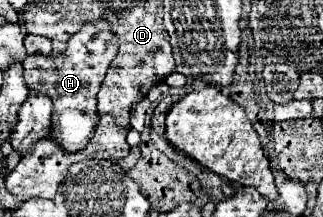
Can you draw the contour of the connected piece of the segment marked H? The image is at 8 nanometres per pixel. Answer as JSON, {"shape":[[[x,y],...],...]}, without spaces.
{"shape":[[[83,25],[81,31],[73,33],[67,41],[67,49],[57,55],[29,55],[25,59],[23,79],[29,91],[39,91],[53,101],[51,115],[51,139],[55,139],[63,151],[77,153],[87,147],[97,123],[97,93],[103,83],[103,77],[115,59],[119,47],[115,33],[109,29],[97,29],[95,25]]]}

